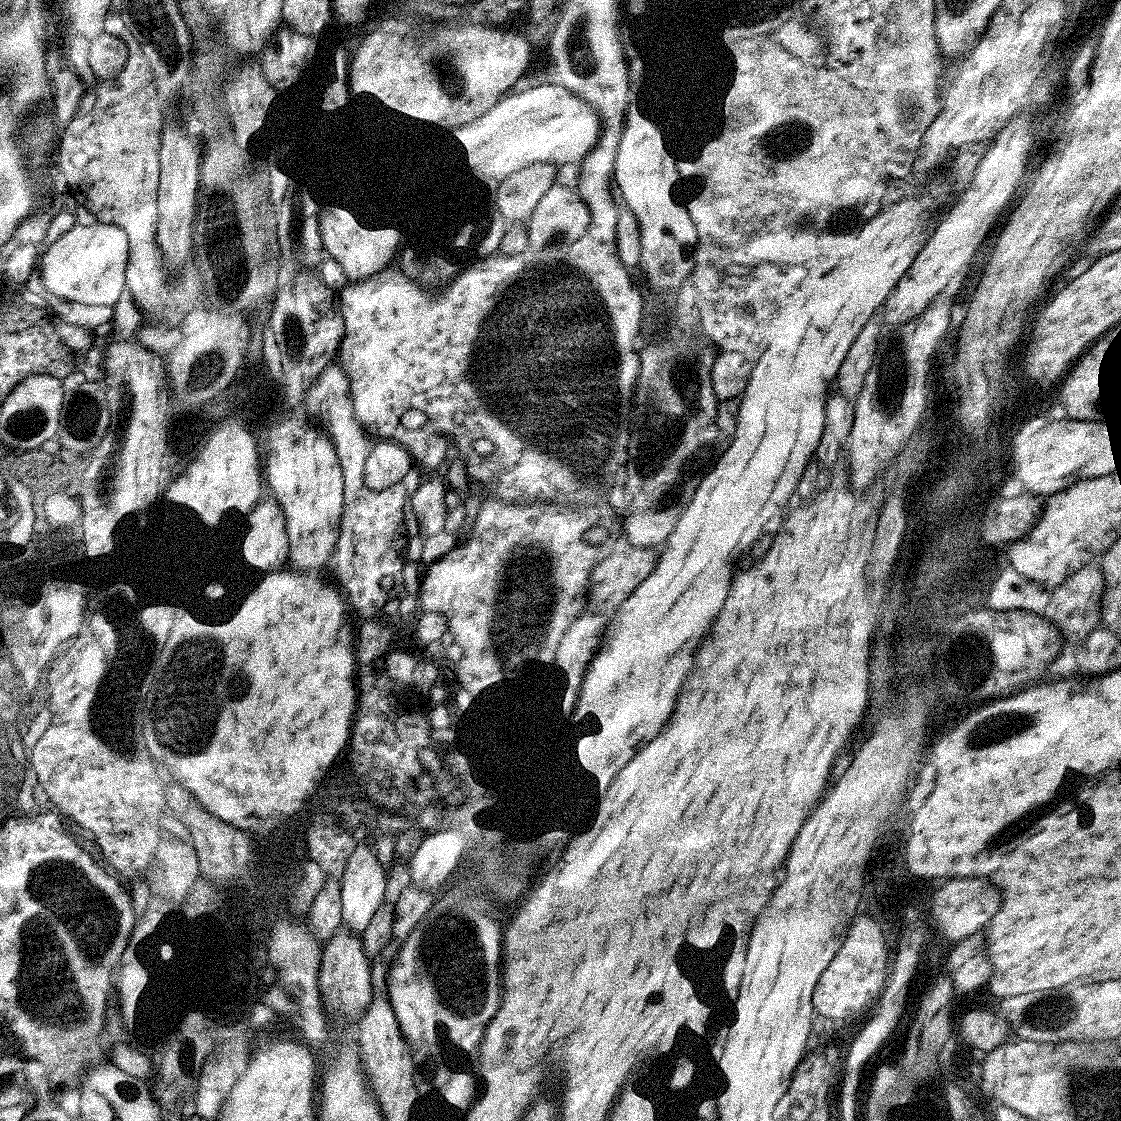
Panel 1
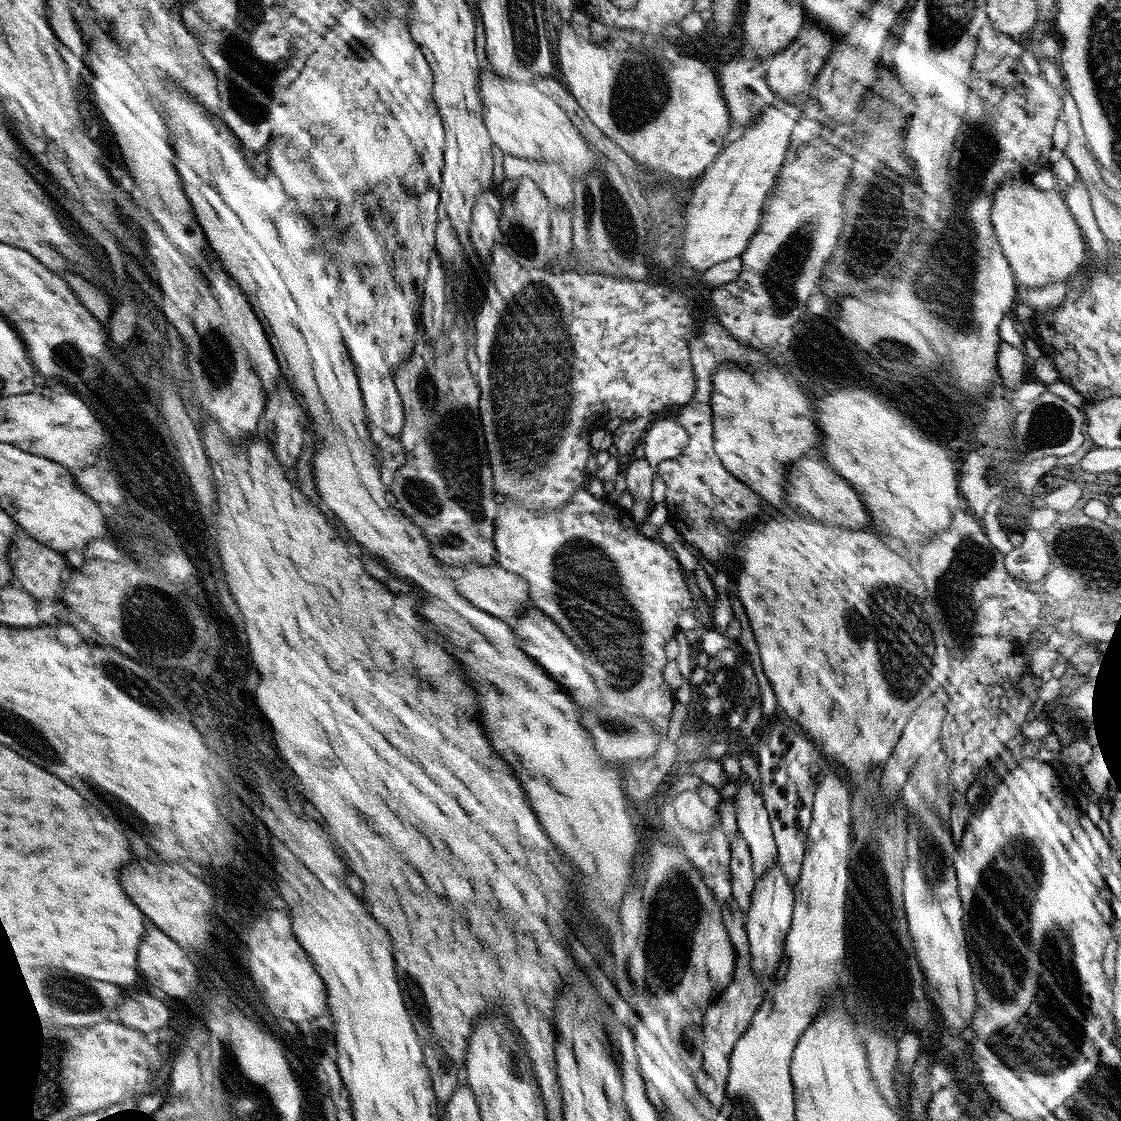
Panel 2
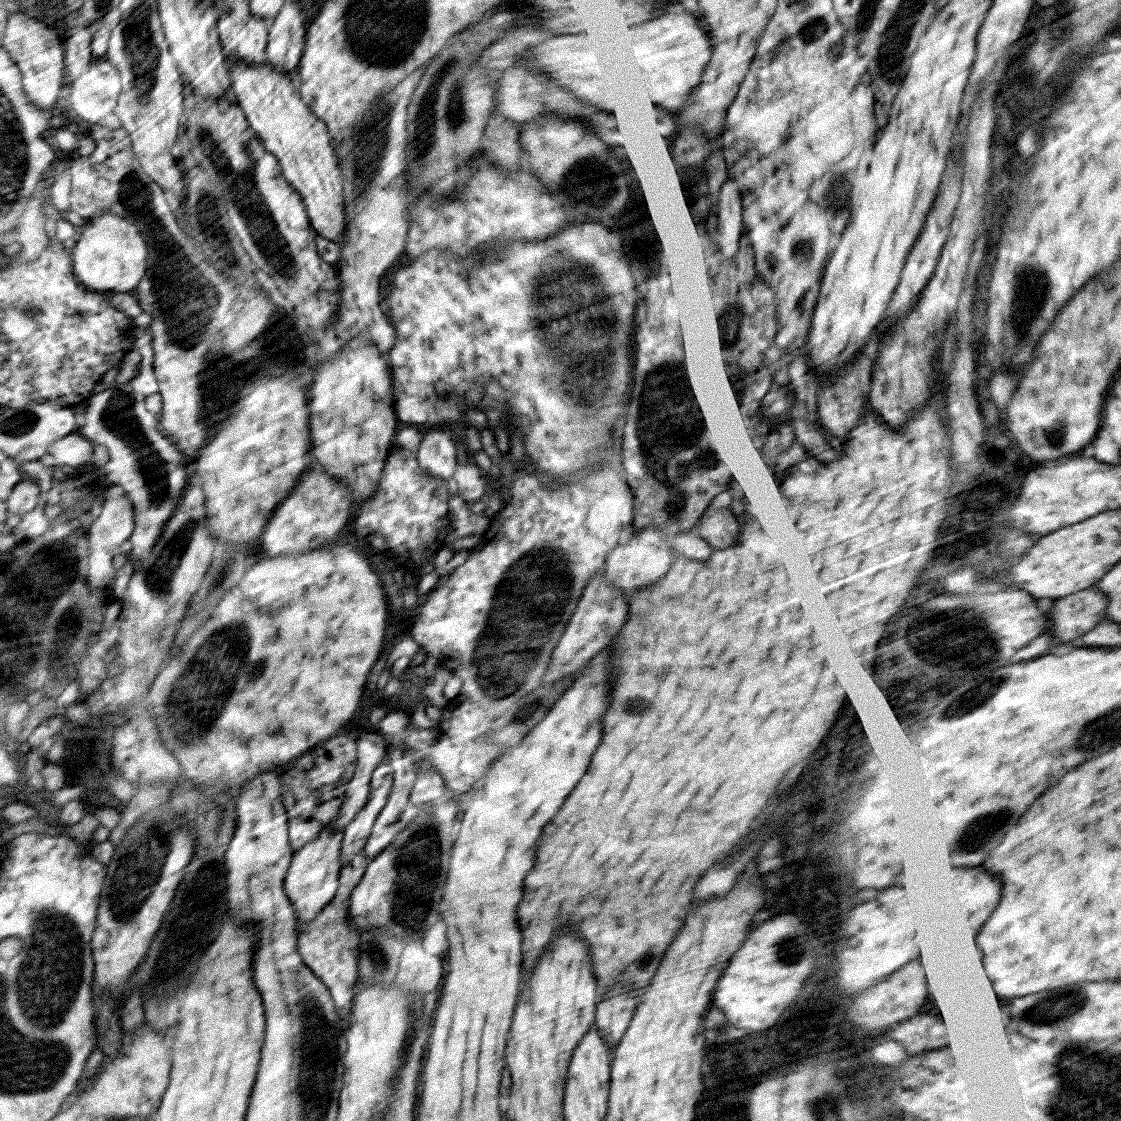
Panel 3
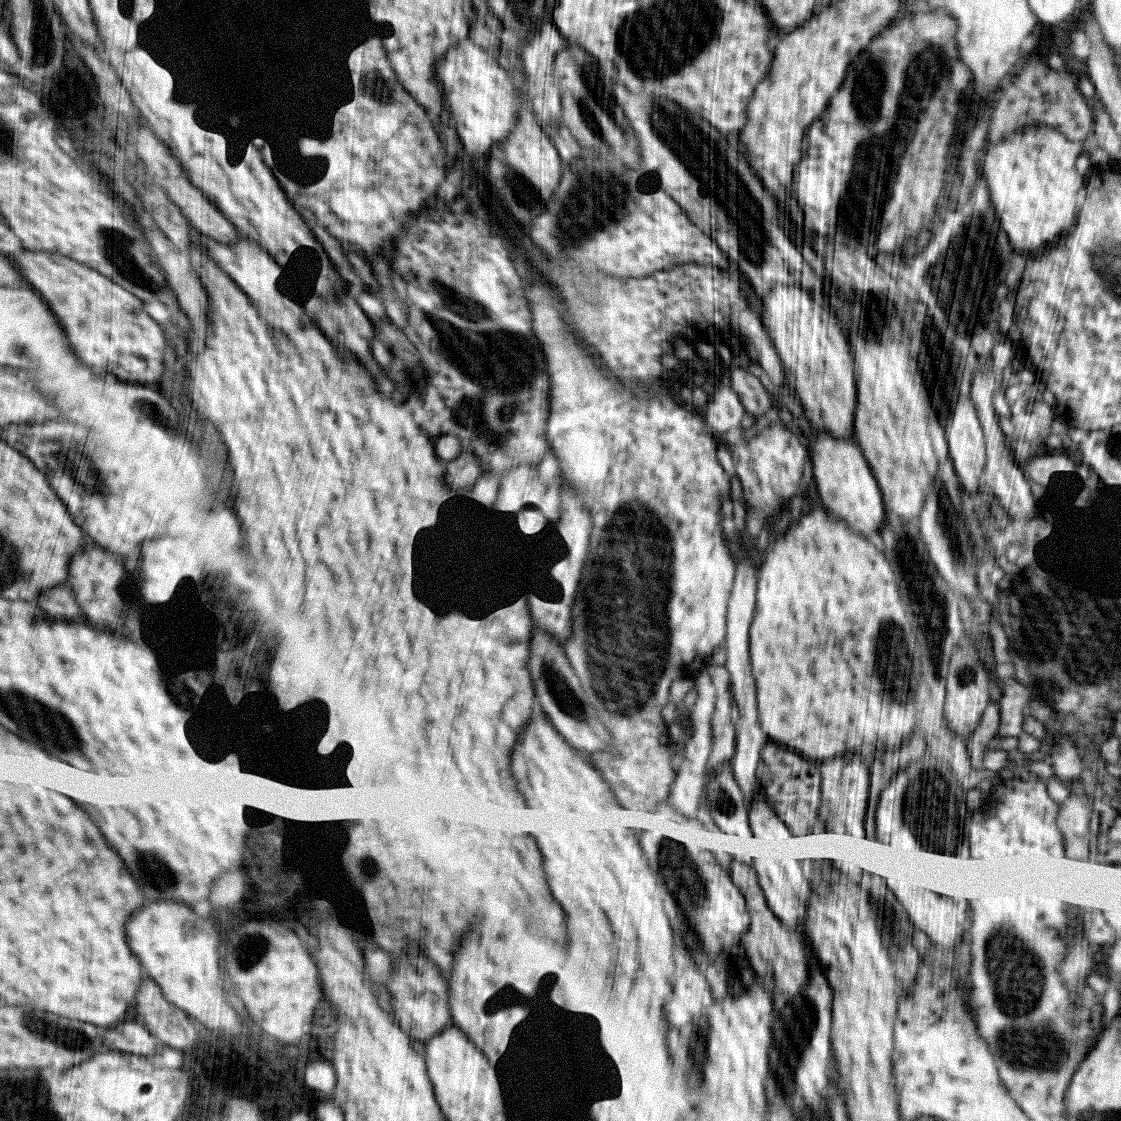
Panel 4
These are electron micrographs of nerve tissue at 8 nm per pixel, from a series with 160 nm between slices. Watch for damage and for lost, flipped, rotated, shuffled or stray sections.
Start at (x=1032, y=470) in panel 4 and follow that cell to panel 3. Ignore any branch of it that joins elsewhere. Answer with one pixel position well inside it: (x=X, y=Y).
(x=74, y=451)

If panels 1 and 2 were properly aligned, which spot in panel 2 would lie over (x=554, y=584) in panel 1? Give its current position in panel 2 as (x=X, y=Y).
(x=569, y=603)

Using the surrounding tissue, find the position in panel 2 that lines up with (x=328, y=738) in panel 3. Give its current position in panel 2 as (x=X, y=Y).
(x=784, y=702)

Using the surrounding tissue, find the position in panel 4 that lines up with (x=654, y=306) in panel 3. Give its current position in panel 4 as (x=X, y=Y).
(x=510, y=289)

